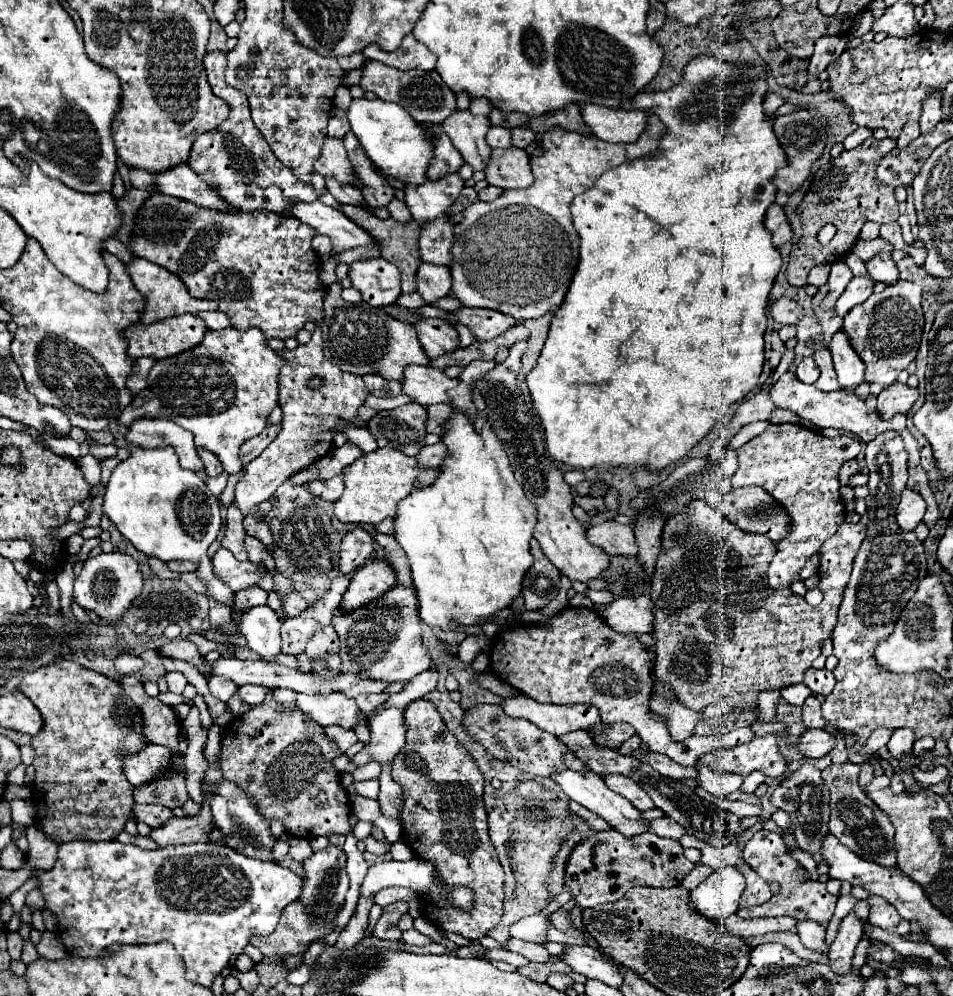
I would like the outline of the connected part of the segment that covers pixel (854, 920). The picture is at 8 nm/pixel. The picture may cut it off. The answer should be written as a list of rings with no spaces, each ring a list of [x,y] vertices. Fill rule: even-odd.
[[[850,911],[842,919],[838,935],[828,951],[828,967],[836,975],[848,975],[848,971],[852,969],[854,949],[860,939],[862,939],[862,921],[854,915],[854,911]]]

